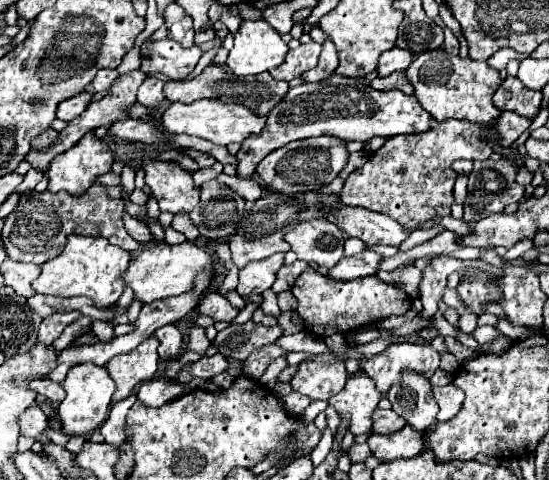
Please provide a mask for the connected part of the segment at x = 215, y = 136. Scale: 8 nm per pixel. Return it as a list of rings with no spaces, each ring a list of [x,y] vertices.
[[[200,99],[194,103],[172,103],[162,115],[162,127],[168,133],[186,133],[200,139],[208,139],[216,145],[242,143],[252,133],[258,135],[266,123],[264,115],[258,115],[254,109],[240,103],[224,103],[220,99]]]

